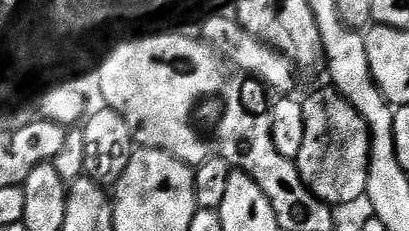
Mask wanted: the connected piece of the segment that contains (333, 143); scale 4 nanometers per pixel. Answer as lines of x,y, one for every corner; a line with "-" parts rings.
327,91
303,97
306,135
302,150
298,150
296,168
304,185
325,204
352,204
368,190
368,127
339,92

